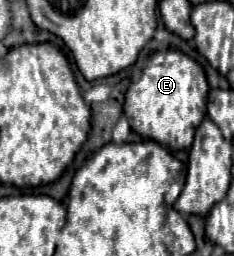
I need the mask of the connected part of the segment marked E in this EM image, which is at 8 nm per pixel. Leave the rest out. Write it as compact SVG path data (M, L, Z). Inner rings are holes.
M178 49L158 51L150 57L150 63L144 67L142 77L132 83L126 91L124 115L132 131L152 139L168 149L188 149L200 121L206 117L206 95L208 81L202 67Z

